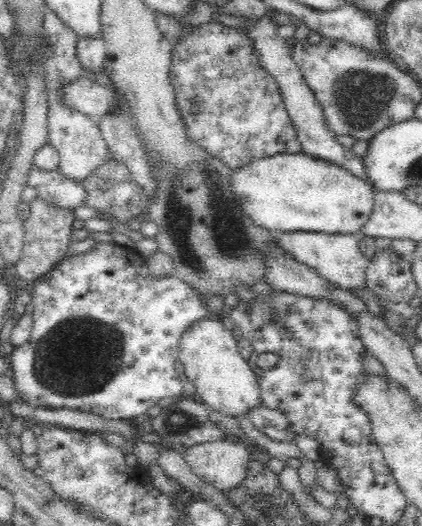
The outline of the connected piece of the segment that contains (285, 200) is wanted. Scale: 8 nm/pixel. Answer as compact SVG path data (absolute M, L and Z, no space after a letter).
M305 153L277 154L253 161L233 173L233 193L243 212L272 233L304 231L355 234L374 207L375 189L368 181L326 160Z

